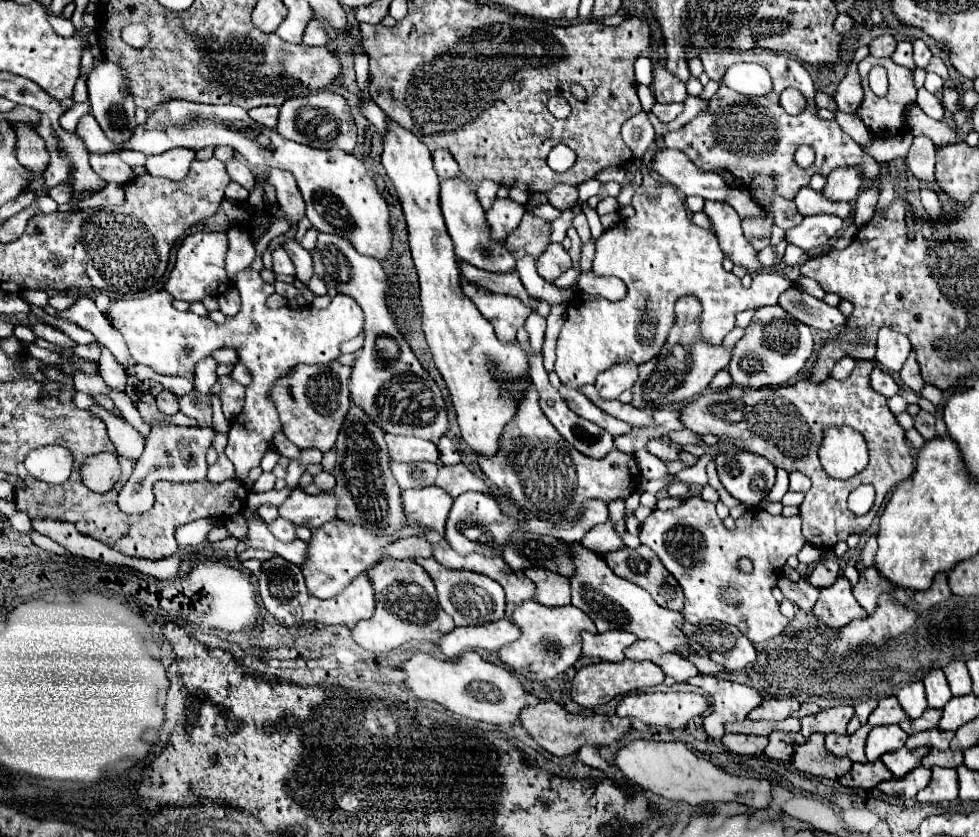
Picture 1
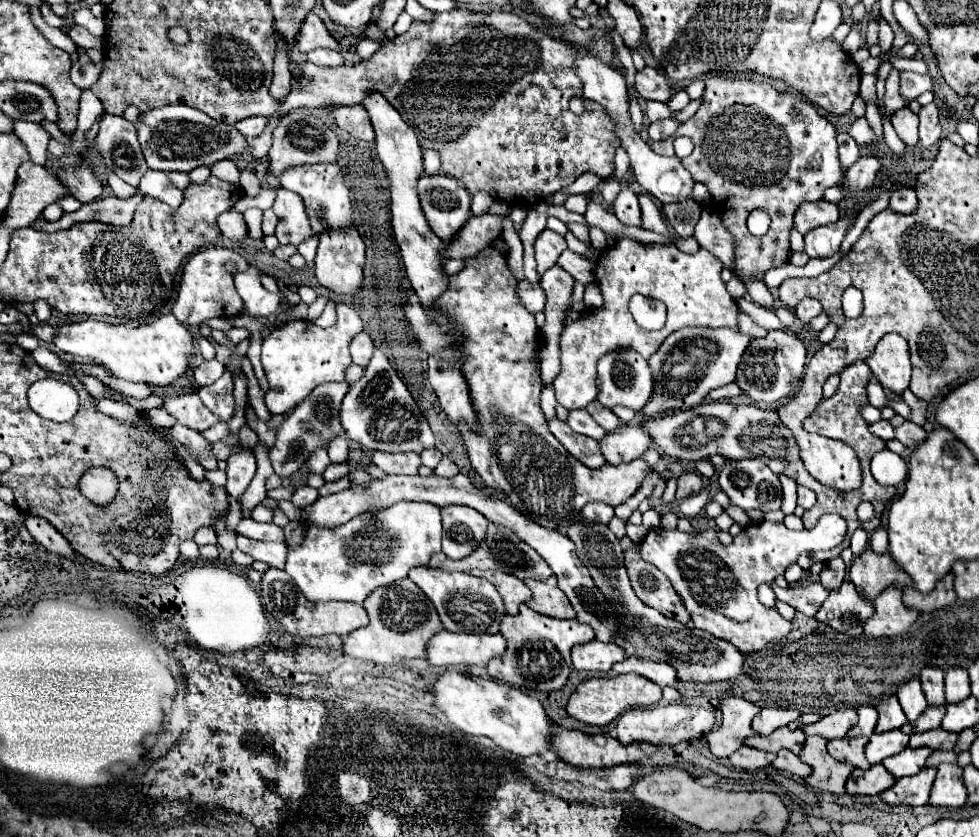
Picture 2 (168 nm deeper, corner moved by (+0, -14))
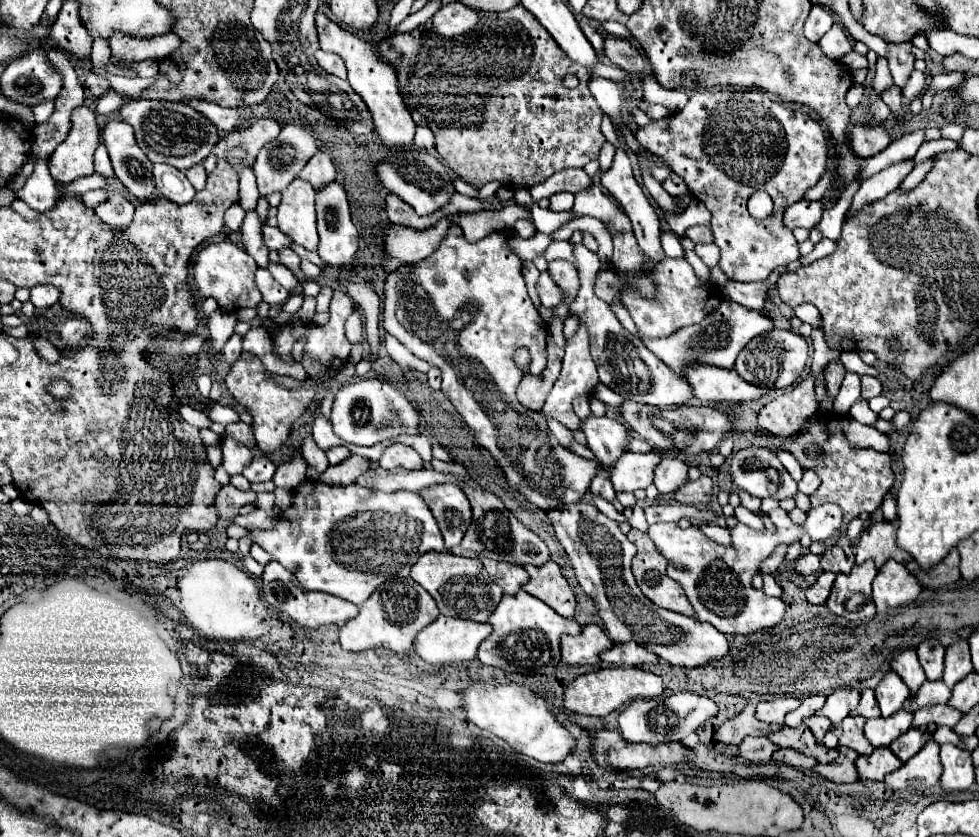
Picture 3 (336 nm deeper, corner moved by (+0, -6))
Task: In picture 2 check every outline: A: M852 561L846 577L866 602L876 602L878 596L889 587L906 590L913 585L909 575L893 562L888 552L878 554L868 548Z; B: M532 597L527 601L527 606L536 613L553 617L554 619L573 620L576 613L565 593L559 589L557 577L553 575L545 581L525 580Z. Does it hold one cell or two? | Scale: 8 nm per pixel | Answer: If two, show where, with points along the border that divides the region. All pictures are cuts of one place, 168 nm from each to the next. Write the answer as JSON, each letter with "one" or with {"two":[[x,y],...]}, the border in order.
{"A":"one","B":"one"}

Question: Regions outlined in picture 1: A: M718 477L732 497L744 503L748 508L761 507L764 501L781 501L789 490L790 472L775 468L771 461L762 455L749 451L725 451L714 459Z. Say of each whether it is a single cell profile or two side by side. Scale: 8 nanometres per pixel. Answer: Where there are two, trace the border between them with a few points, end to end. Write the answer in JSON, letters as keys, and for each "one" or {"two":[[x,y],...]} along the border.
{"A":{"two":[[776,468],[774,485],[766,495],[766,500]]}}

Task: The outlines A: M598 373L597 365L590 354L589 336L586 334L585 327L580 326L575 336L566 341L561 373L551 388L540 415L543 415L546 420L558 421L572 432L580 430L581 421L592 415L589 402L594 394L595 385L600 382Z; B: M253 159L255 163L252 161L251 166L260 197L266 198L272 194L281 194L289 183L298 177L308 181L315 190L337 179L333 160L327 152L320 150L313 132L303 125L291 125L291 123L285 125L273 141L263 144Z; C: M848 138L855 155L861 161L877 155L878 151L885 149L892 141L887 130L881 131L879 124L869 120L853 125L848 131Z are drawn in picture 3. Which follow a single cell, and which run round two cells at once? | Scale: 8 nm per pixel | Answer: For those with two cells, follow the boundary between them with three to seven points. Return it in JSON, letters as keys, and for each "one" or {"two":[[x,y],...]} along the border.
{"A":{"two":[[589,397],[587,395],[579,395],[571,402],[573,412],[581,420]]},"B":{"two":[[319,150],[304,164],[299,171],[299,176]]},"C":"one"}

